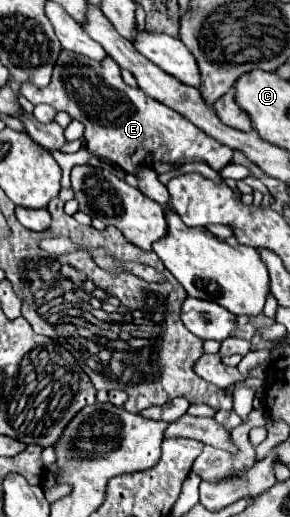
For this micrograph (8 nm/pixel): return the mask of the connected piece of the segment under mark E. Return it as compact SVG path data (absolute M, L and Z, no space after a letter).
M62 50L58 64L54 66L52 82L46 88L24 84L20 94L32 104L50 104L60 112L68 112L74 120L84 124L84 142L88 150L124 172L134 172L144 164L150 154L154 160L180 164L192 158L202 158L212 170L220 172L232 162L232 148L220 144L212 136L196 128L188 118L168 108L166 104L150 98L140 88L130 88L122 76L120 66L108 56L102 64L86 60L76 52Z

